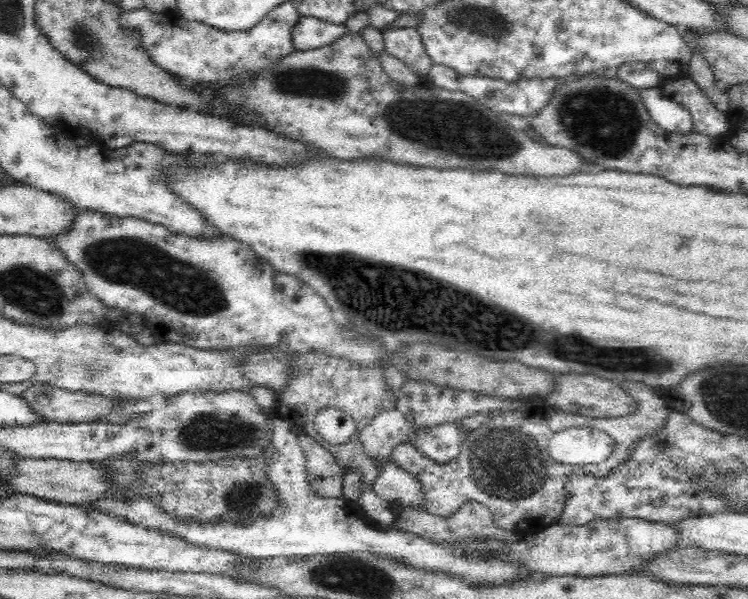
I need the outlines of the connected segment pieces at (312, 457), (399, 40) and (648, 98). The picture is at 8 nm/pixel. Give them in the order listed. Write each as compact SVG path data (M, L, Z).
M298 436L300 446L305 456L306 473L310 479L313 493L322 497L338 497L344 500L342 495L342 468L336 457L318 444L311 436Z
M388 23L381 33L385 53L403 62L416 75L426 78L434 64L424 48L418 27L394 27Z
M658 87L641 88L637 91L656 126L674 135L691 132L690 113L674 101L668 100Z

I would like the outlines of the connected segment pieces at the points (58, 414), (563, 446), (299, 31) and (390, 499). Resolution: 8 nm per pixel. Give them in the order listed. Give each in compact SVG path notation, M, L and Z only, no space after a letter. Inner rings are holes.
M35 383L22 394L22 397L30 403L30 407L47 419L47 423L94 423L104 421L111 416L114 410L122 410L124 406L136 402L136 399L126 397L106 397L100 393L87 394L86 392L68 392L52 386L43 386Z
M568 428L549 440L549 455L563 465L592 465L612 456L616 441L594 428Z
M302 17L294 26L294 50L310 50L326 46L345 33L344 25L332 24L313 17Z
M392 463L384 466L383 471L373 480L372 489L374 493L387 501L390 506L405 507L423 504L423 493L420 484L414 476L406 473Z

